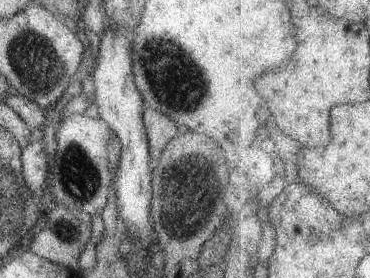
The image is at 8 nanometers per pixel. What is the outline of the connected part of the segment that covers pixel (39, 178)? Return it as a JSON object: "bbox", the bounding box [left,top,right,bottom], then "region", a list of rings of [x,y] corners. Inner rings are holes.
{"bbox":[21,140,49,198],"region":[[[40,140],[30,141],[24,148],[21,148],[21,169],[24,180],[26,180],[26,184],[30,184],[34,196],[38,196],[38,198],[42,192],[40,190],[42,184],[48,181],[49,164],[46,157]]]}

